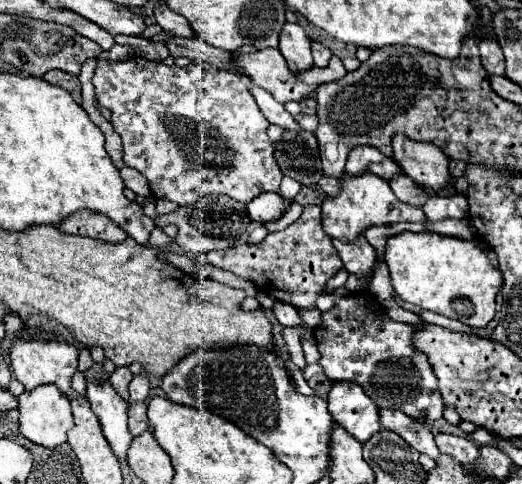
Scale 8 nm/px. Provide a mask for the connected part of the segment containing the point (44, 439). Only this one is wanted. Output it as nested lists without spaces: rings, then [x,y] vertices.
[[[46,384],[38,386],[30,392],[24,392],[18,396],[18,412],[20,412],[20,434],[28,438],[34,444],[56,448],[66,442],[66,432],[74,426],[72,410],[70,410],[70,398],[62,394],[56,386]]]

